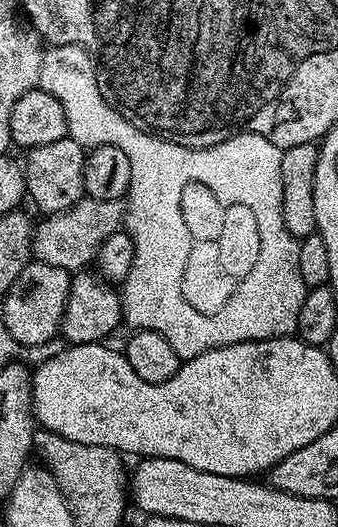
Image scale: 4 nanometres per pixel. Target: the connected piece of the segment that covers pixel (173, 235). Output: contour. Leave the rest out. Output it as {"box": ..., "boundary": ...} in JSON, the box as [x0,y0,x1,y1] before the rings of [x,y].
{"box":[38,45,309,360],"boundary":[[[48,45],[43,51],[38,89],[49,92],[49,96],[55,96],[61,102],[61,108],[65,110],[68,138],[81,143],[84,148],[90,148],[96,144],[117,144],[125,152],[125,156],[129,156],[131,188],[125,195],[125,229],[131,235],[135,247],[133,248],[133,262],[125,280],[121,283],[121,297],[123,299],[123,322],[131,325],[132,331],[161,332],[161,336],[169,340],[173,352],[177,352],[180,360],[196,358],[213,348],[221,348],[229,344],[256,342],[266,338],[285,338],[296,333],[297,316],[301,316],[301,304],[305,304],[305,296],[309,288],[305,280],[301,280],[301,268],[297,265],[299,239],[292,236],[289,228],[285,228],[285,220],[281,216],[281,156],[283,150],[280,147],[273,145],[268,138],[260,134],[235,132],[209,148],[194,150],[188,146],[170,142],[168,138],[159,138],[156,134],[140,130],[103,99],[97,88],[95,63],[91,61],[91,55],[82,46]]]}

